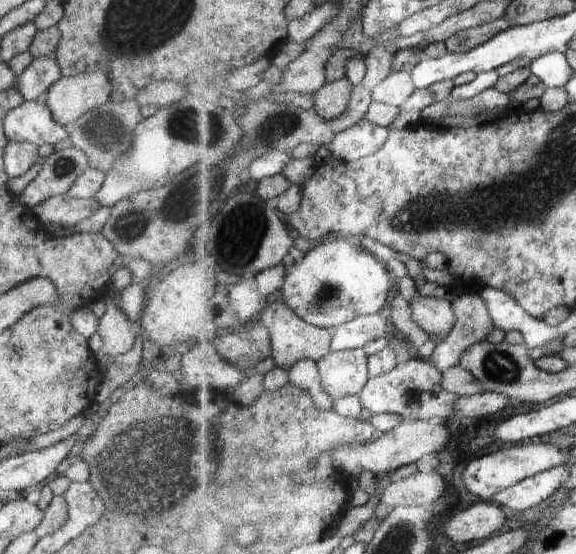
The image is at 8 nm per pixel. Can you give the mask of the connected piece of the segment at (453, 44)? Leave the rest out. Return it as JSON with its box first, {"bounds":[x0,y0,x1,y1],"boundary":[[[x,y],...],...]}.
{"bounds":[445,16,514,54],"boundary":[[[503,16],[497,21],[487,22],[475,28],[460,31],[457,35],[450,37],[445,43],[449,52],[462,54],[470,52],[480,45],[486,44],[503,31],[511,29],[514,23]]]}

